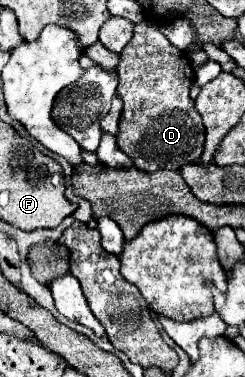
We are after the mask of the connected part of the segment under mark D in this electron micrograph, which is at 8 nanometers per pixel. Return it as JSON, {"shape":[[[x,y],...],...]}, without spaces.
{"shape":[[[142,20],[134,28],[134,38],[120,52],[120,64],[116,72],[120,78],[118,94],[124,102],[116,142],[118,148],[134,160],[136,168],[144,172],[154,172],[158,168],[178,170],[184,164],[198,162],[204,148],[204,124],[202,116],[194,108],[194,100],[190,98],[190,86],[194,84],[194,70],[190,58],[174,44],[170,44],[170,40],[160,32],[160,28],[154,22]]]}

